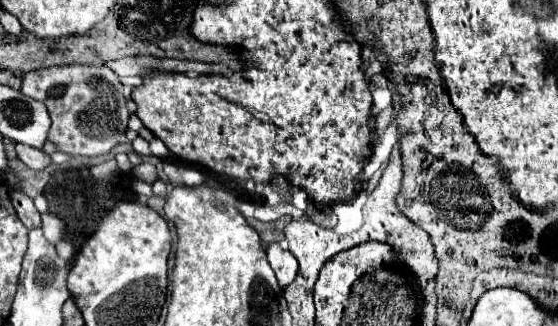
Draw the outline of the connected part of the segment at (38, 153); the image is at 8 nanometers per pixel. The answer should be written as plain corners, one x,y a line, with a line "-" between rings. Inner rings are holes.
17,144
17,156
25,166
33,170
43,170
45,166
49,166
49,156
43,150
31,148
27,144

